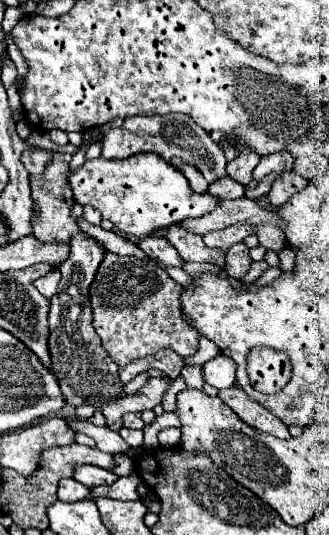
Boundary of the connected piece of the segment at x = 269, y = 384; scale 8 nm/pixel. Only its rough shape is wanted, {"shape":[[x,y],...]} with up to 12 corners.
{"shape":[[253,348],[247,358],[251,386],[275,394],[291,378],[285,352]]}

